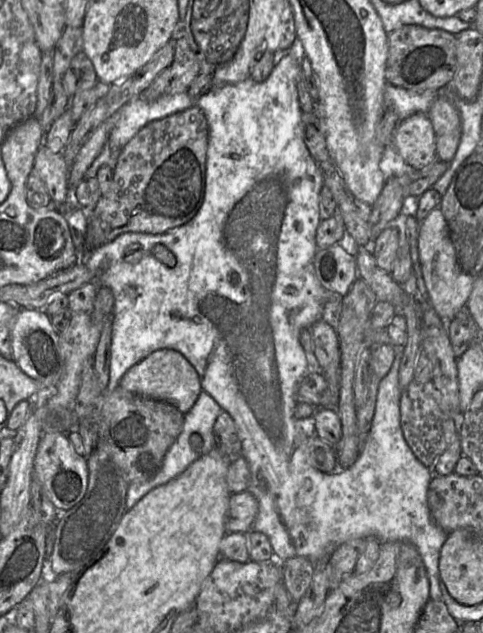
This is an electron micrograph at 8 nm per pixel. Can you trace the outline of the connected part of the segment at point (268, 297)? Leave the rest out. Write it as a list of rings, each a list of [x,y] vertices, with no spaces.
[[[295,42],[287,54],[274,66],[269,77],[263,82],[256,82],[251,77],[244,81],[225,84],[211,88],[197,99],[192,98],[187,92],[169,94],[155,101],[146,101],[137,96],[124,104],[113,116],[115,124],[107,138],[107,141],[93,163],[87,168],[85,178],[96,177],[98,169],[107,165],[114,168],[118,156],[125,145],[146,124],[153,120],[162,119],[169,115],[184,111],[193,105],[198,106],[204,113],[209,127],[209,139],[206,159],[205,193],[203,203],[197,214],[186,224],[172,228],[159,234],[127,232],[117,236],[113,241],[106,243],[91,251],[85,249],[85,236],[88,225],[88,212],[82,206],[72,205],[63,212],[67,220],[72,242],[78,253],[79,262],[94,273],[94,281],[98,286],[106,286],[114,295],[113,326],[111,336],[111,357],[109,367],[108,390],[119,386],[123,375],[133,365],[137,364],[152,352],[159,349],[174,349],[180,352],[195,368],[199,375],[202,390],[207,392],[229,413],[234,420],[242,443],[242,456],[249,464],[251,480],[248,491],[257,499],[259,510],[252,530],[265,534],[271,543],[274,558],[279,563],[284,563],[293,557],[306,557],[315,564],[319,560],[329,559],[332,553],[344,542],[353,538],[375,538],[381,543],[407,541],[415,545],[424,562],[429,579],[429,596],[431,600],[441,601],[439,558],[443,544],[449,533],[435,524],[430,516],[427,493],[429,484],[434,476],[433,470],[423,465],[414,455],[407,444],[402,427],[400,413],[400,398],[402,390],[399,386],[399,368],[403,356],[403,348],[396,348],[396,356],[393,364],[385,377],[380,380],[377,393],[375,413],[370,433],[364,443],[363,449],[357,461],[348,469],[337,468],[334,472],[325,473],[312,467],[306,460],[306,446],[310,435],[315,434],[315,428],[311,418],[300,420],[295,416],[295,408],[298,403],[298,387],[309,370],[309,362],[306,353],[300,343],[300,333],[317,320],[324,317],[324,304],[328,300],[328,291],[318,280],[314,270],[314,255],[318,249],[315,236],[320,218],[320,191],[323,186],[323,173],[318,162],[312,157],[307,148],[302,133],[301,114],[299,105],[297,83],[301,79],[301,60],[306,56],[302,44]]]

